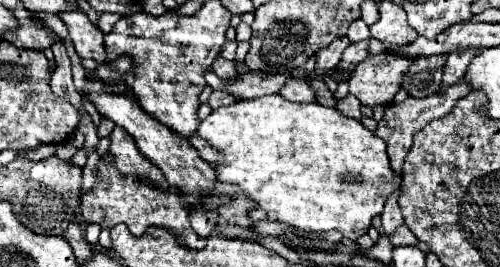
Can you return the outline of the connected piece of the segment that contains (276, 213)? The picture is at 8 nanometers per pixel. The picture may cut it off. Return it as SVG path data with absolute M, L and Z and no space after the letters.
M280 94L220 106L200 122L198 134L222 156L222 160L214 164L216 184L236 184L254 200L256 206L248 210L252 222L268 218L286 222L304 232L338 230L344 238L356 240L368 232L372 218L382 212L386 198L400 188L402 182L402 178L390 168L384 140L376 138L362 122L344 116L336 108L326 108L322 104L296 104L284 100Z

